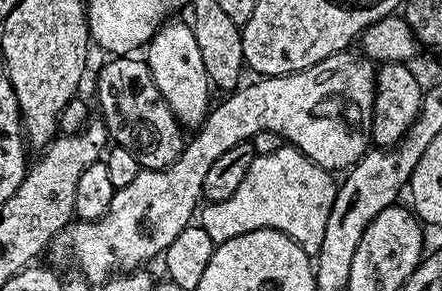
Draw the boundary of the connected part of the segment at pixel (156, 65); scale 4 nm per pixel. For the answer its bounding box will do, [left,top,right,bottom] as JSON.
[145,20,213,131]

